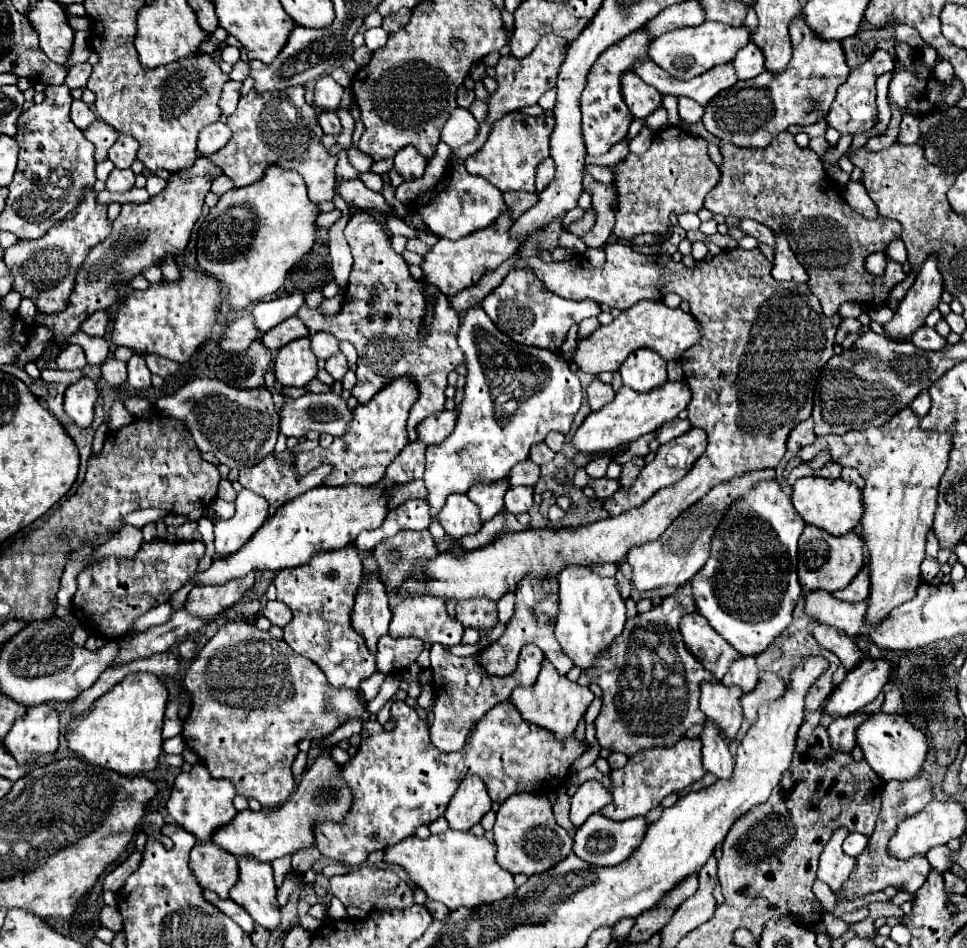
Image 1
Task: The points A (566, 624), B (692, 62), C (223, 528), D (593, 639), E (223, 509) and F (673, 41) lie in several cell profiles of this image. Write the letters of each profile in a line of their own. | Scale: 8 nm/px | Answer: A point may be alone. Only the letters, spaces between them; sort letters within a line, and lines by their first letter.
A D
B F
C
E

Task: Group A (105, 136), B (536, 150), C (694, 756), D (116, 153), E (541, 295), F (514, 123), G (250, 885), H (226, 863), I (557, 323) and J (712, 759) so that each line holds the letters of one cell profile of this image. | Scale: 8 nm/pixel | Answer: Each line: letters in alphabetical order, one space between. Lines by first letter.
A
B F
C
D
E I
G
H
J

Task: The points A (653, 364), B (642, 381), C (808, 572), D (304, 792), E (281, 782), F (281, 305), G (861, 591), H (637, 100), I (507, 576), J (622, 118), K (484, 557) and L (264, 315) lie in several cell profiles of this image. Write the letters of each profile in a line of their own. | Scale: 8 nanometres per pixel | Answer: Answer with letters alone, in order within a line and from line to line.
A B
C
D
E
F L
G
H
I K
J

